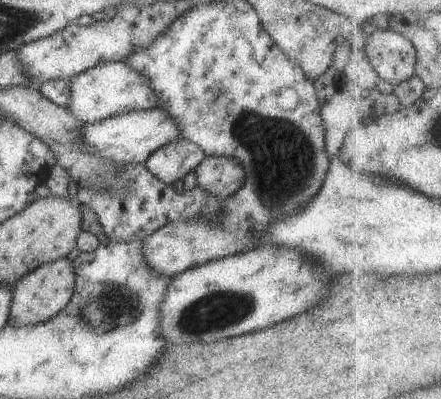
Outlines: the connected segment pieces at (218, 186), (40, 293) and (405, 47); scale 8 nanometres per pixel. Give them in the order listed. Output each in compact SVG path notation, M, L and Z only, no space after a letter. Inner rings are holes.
M207 157L194 170L198 177L198 185L208 193L215 195L218 199L226 199L233 196L245 184L246 174L241 163L231 157Z
M63 257L42 264L28 272L13 288L9 326L22 327L47 322L57 316L70 303L76 287L76 272L73 262Z
M371 29L362 45L388 89L397 88L416 76L419 51L404 34L393 29Z

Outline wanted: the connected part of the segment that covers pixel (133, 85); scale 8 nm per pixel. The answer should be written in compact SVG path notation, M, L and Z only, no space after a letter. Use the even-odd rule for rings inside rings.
M124 61L101 63L69 78L70 113L82 123L94 123L107 117L157 106L153 89L142 74L129 68Z

